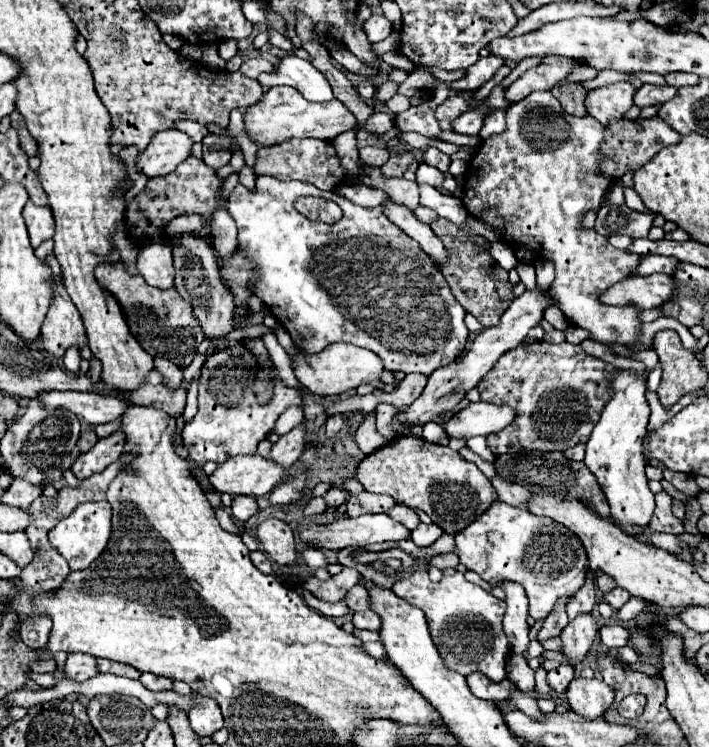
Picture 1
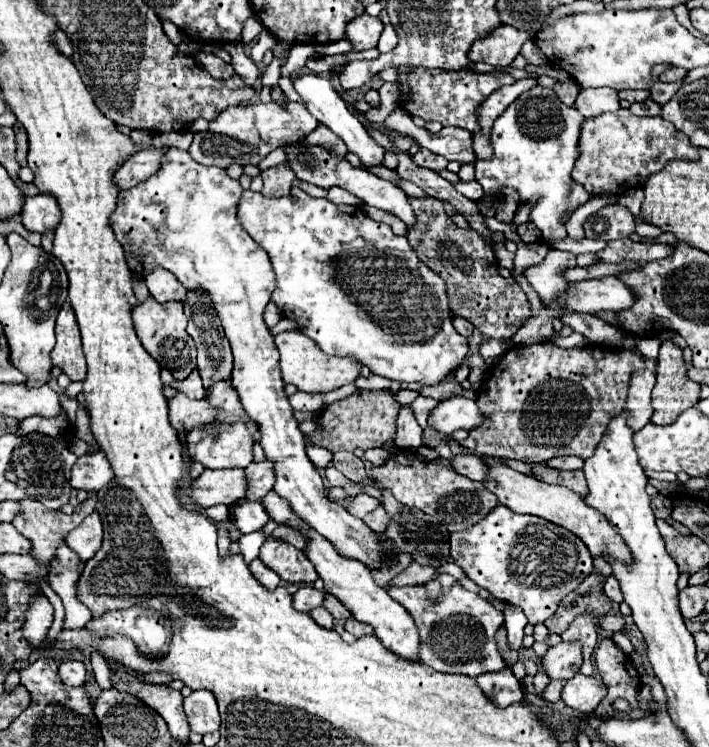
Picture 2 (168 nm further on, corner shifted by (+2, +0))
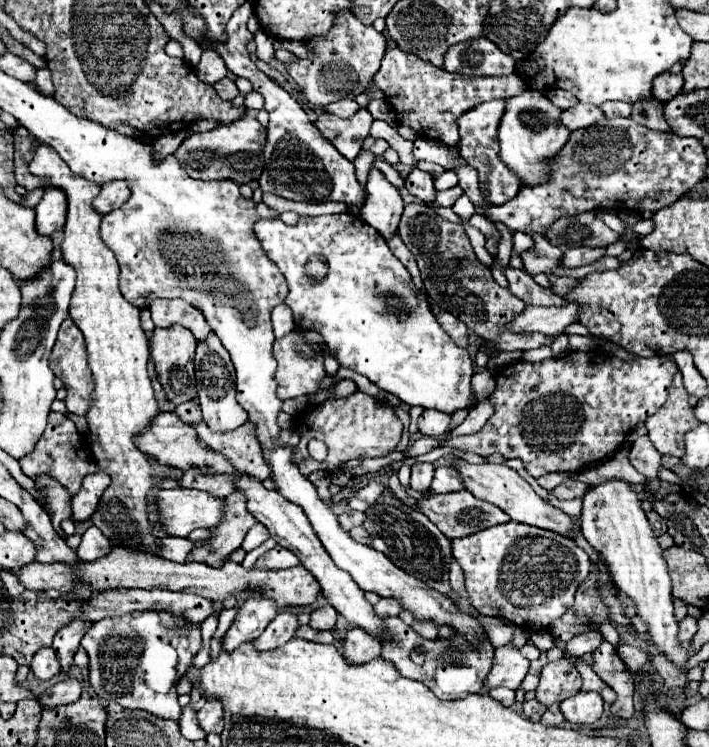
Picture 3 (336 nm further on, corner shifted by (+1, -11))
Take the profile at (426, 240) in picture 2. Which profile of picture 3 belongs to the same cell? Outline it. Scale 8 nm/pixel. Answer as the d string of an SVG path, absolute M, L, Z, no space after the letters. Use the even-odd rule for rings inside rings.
M409 203L405 205L399 221L399 235L415 255L429 301L461 319L469 327L469 331L473 331L487 343L493 343L493 347L497 347L499 351L527 351L553 343L553 339L545 339L545 335L541 333L515 333L509 329L509 323L517 315L521 315L527 305L509 289L503 289L495 283L491 269L475 257L463 225L445 221L429 205Z

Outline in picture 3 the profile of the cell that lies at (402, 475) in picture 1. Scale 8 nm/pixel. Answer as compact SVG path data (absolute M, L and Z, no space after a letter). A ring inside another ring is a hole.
M467 489L455 491L455 493L437 493L437 495L431 493L431 495L423 497L423 499L417 499L415 509L421 511L423 515L427 515L445 533L445 537L449 537L449 539L467 537L467 535L473 535L477 531L483 531L483 529L489 529L493 525L509 521L509 517L499 507L495 507L495 505L491 505L487 501L477 499Z

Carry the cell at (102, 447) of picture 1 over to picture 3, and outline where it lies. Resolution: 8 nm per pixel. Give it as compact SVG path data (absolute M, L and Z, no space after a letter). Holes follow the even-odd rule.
M103 471L87 475L83 479L81 491L73 495L73 521L85 521L93 515L103 491L109 487L111 477Z

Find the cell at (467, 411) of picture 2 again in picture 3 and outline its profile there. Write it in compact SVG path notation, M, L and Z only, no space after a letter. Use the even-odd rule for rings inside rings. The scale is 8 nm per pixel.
M427 409L419 417L419 431L423 435L443 437L443 435L447 435L451 431L449 427L451 427L451 415L449 413L441 413L437 409Z

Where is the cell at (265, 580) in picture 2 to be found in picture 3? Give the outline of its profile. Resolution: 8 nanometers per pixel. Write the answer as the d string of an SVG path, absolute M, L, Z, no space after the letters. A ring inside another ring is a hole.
M251 591L249 599L243 603L231 629L227 631L227 635L223 639L225 641L223 647L227 651L233 651L241 643L257 639L257 635L261 635L265 631L269 621L273 621L273 615L277 615L277 603L273 599L261 595L259 591Z

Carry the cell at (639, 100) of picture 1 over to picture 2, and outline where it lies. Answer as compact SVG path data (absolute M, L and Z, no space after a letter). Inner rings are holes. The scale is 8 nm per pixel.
M620 90L618 92L622 108L630 108L630 104L634 104L634 102L644 102L648 96L650 96L650 92L644 92L644 90Z

